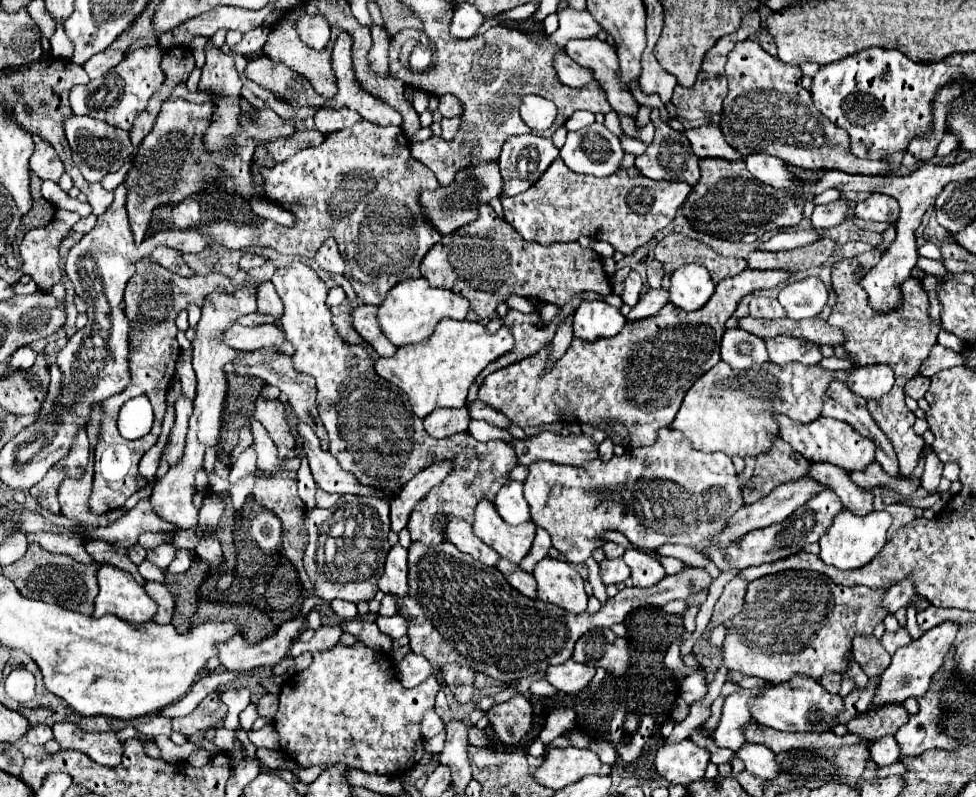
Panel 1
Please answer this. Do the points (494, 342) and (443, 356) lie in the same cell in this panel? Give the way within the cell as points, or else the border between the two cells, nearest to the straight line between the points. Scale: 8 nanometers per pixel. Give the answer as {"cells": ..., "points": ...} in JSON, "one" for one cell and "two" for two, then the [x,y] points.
{"cells":"one","points":[[469,353]]}

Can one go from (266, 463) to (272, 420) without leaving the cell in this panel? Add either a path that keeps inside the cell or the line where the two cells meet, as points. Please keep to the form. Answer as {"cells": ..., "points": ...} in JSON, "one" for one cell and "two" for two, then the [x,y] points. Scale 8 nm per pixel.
{"cells":"two","points":[[253,416],[264,425],[268,435],[278,446],[279,454],[282,457],[286,456]]}

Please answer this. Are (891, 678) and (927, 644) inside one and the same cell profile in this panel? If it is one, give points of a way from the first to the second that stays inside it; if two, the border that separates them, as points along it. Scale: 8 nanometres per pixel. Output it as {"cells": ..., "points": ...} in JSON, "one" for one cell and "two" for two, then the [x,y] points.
{"cells":"one","points":[[911,659]]}

